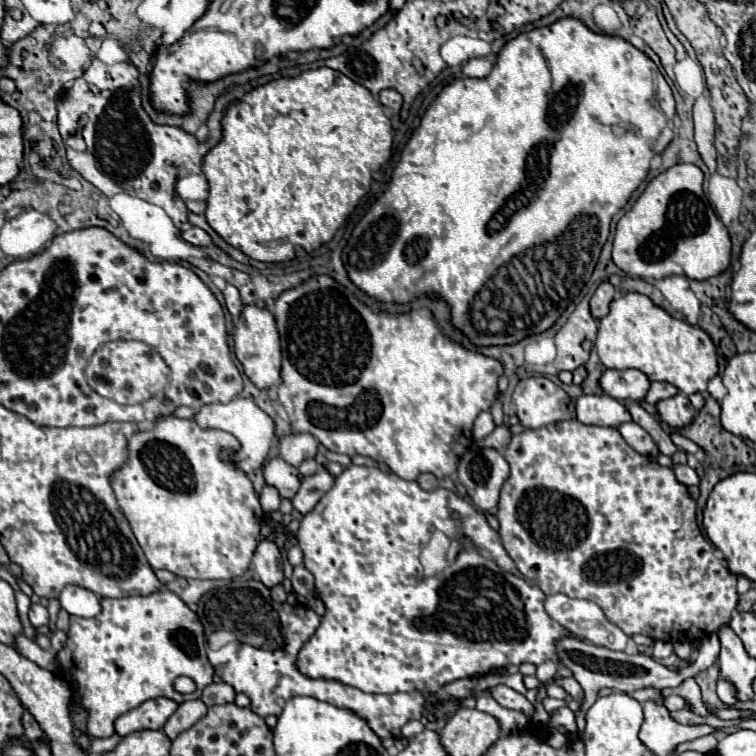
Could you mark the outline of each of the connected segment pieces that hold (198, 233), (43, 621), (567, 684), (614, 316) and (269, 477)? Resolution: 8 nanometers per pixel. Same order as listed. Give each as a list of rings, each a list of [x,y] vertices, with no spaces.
[[[191,227],[189,231],[183,231],[183,239],[187,243],[191,243],[191,245],[197,245],[197,247],[211,245],[211,237],[203,229],[199,229],[199,227]]]
[[[41,603],[31,605],[31,609],[29,609],[29,621],[31,621],[31,625],[33,625],[35,629],[39,629],[39,627],[47,625],[47,623],[49,623],[49,613],[47,613],[47,607],[43,607]]]
[[[563,677],[559,683],[563,685],[563,689],[565,689],[575,701],[583,701],[583,689],[581,689],[581,685],[579,685],[573,677]]]
[[[635,291],[611,301],[611,311],[599,319],[595,349],[605,367],[643,369],[651,381],[667,381],[685,395],[707,391],[707,381],[717,375],[717,351],[711,337],[701,327],[671,317],[647,295]]]
[[[281,457],[279,459],[271,459],[267,463],[263,475],[265,475],[265,483],[277,487],[279,495],[287,497],[287,499],[291,499],[297,493],[299,485],[301,485],[299,471],[293,465],[287,465]]]

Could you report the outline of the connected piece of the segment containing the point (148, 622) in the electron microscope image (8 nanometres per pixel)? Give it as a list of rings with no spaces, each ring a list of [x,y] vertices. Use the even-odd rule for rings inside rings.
[[[161,589],[151,595],[131,595],[123,599],[101,599],[101,613],[83,619],[71,617],[71,629],[67,645],[57,653],[59,669],[67,675],[75,689],[75,699],[81,707],[89,711],[87,729],[93,737],[111,737],[115,721],[127,711],[139,707],[147,699],[155,697],[171,697],[179,703],[187,699],[199,699],[203,687],[213,681],[213,665],[207,659],[205,651],[205,633],[203,625],[195,611],[191,611],[175,593],[169,589]],[[177,677],[191,677],[197,685],[195,693],[183,695],[177,693],[173,683]]]

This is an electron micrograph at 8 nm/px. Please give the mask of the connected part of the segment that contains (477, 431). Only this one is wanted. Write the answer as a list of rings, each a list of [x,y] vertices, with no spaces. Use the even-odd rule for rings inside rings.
[[[483,411],[483,413],[475,419],[473,437],[475,437],[475,439],[485,439],[493,429],[495,429],[495,423],[493,423],[491,413],[489,413],[489,411]]]

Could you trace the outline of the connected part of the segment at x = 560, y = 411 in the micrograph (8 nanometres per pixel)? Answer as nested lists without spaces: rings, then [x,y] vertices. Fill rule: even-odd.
[[[537,375],[537,377],[525,377],[517,383],[513,391],[513,403],[517,405],[517,417],[523,427],[527,429],[537,429],[555,421],[565,421],[575,417],[575,401],[551,379]]]

